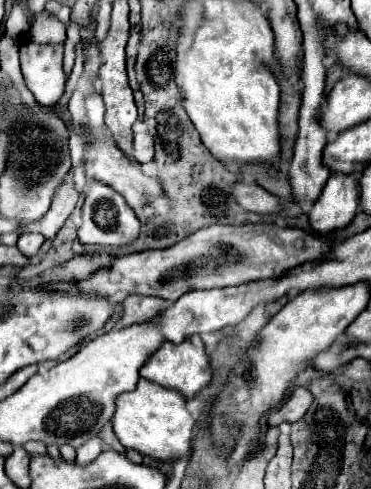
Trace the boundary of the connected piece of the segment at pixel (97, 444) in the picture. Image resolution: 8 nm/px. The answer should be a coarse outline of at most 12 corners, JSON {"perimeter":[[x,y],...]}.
{"perimeter":[[101,438],[77,448],[77,464],[89,464],[101,452]]}

